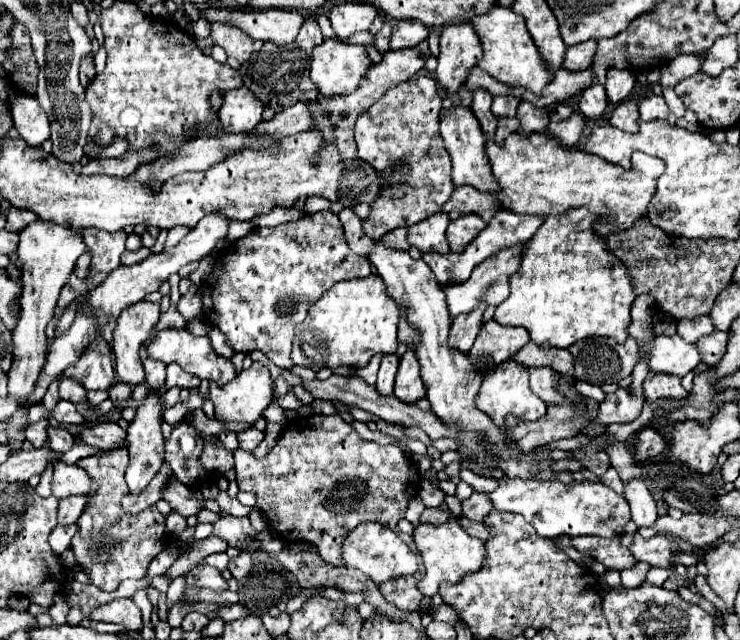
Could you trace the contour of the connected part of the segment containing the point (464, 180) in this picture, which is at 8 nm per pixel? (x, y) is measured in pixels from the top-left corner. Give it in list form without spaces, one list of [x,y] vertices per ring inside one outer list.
[[[453,106],[451,110],[443,110],[441,114],[441,138],[453,162],[453,186],[473,186],[479,192],[497,194],[497,180],[493,180],[493,170],[489,168],[489,160],[485,160],[485,140],[481,126],[473,112],[465,106]]]

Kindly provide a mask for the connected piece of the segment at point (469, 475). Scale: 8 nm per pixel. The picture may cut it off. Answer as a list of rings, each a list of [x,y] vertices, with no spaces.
[[[461,470],[461,480],[467,482],[475,492],[493,492],[493,488],[497,488],[499,480],[495,478],[485,478],[485,476],[477,476],[471,470]]]

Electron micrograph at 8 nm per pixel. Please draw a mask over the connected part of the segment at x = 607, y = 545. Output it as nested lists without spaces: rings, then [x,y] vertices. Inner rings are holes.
[[[579,536],[573,538],[573,546],[585,554],[591,556],[593,560],[601,562],[607,570],[615,568],[615,570],[625,570],[637,564],[637,560],[633,558],[633,554],[629,552],[629,548],[621,546],[619,536],[613,538],[599,538],[599,536]]]

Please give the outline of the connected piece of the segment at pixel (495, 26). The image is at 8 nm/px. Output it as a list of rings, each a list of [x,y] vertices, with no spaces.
[[[493,6],[489,14],[473,18],[473,28],[483,44],[483,58],[479,62],[481,70],[489,72],[493,78],[501,80],[507,86],[523,86],[535,94],[541,94],[541,90],[551,82],[551,72],[543,64],[537,46],[525,28],[525,20],[511,8]]]

